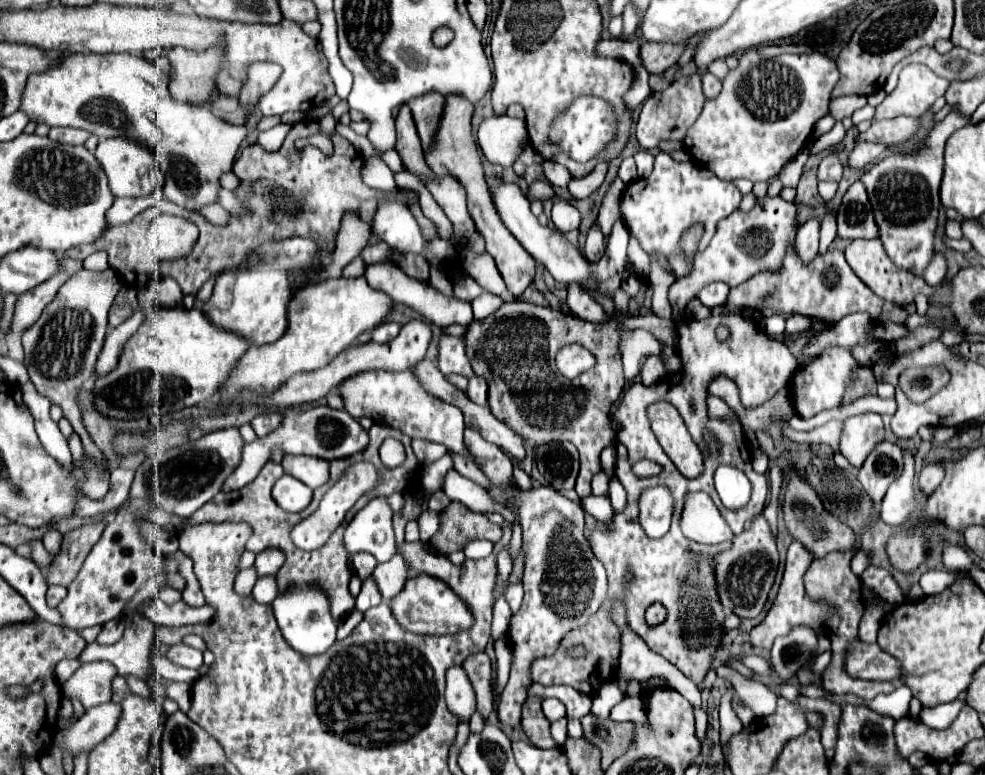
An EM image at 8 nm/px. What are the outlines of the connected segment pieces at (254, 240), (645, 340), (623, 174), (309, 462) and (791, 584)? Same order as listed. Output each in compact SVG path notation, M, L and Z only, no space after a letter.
M302 120L298 124L292 126L292 130L288 132L282 148L278 152L266 152L260 146L252 144L246 146L240 154L240 160L236 162L236 166L240 164L240 200L248 206L248 214L246 216L236 216L232 214L226 226L216 226L210 224L206 218L196 218L196 216L184 216L180 212L176 212L176 206L170 202L170 212L178 214L190 222L194 222L200 230L198 242L194 244L192 252L186 254L184 258L178 258L174 262L170 262L170 276L180 284L184 294L196 294L202 284L206 280L210 280L210 276L230 268L230 266L242 266L242 262L246 262L246 252L256 248L258 244L266 242L266 240L282 240L282 238L290 238L290 236L300 236L300 238L310 238L310 240L318 240L318 244L326 244L330 240L336 240L338 228L340 228L340 218L344 212L348 210L356 210L362 220L370 222L374 216L374 208L378 206L378 194L372 194L372 188L368 188L361 178L361 169L363 166L363 156L360 156L352 144L342 138L340 134L332 136L334 142L334 152L330 156L326 156L322 150L314 148L314 146L306 146L304 150L298 150L294 146L294 142L302 136L310 136L318 130L318 124L312 120Z
M630 330L622 334L622 362L624 362L624 380L632 382L640 376L640 360L660 352L658 340L646 330Z
M630 156L630 158L624 158L624 162L622 162L620 170L618 170L618 176L622 178L624 184L628 184L628 182L632 182L632 180L638 178L638 174L636 174L636 164L634 164L634 158L632 158L632 156Z
M284 456L284 474L302 480L306 486L316 488L328 480L328 460L316 456Z
M792 542L790 548L788 548L788 556L786 556L786 570L784 570L784 578L782 578L782 584L780 584L780 590L778 590L778 596L770 608L770 612L766 614L766 618L752 628L750 632L750 644L752 646L760 646L764 650L768 650L772 646L772 642L778 638L778 636L786 636L790 634L790 630L794 630L796 626L810 626L814 632L822 632L824 628L824 622L836 614L836 608L832 604L828 604L826 600L812 600L806 590L804 590L804 584L802 584L802 576L806 572L806 568L810 566L812 562L812 556L798 544L798 542Z

